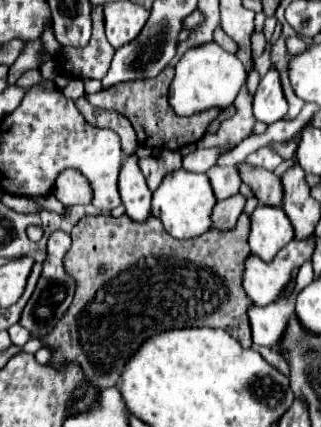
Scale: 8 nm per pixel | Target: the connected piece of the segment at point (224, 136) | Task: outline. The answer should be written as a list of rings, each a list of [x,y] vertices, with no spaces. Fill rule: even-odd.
[[[244,84],[242,92],[238,92],[236,100],[234,100],[234,108],[236,114],[220,124],[220,130],[216,134],[206,134],[200,140],[200,148],[212,148],[212,146],[236,146],[240,144],[244,138],[248,138],[252,134],[252,128],[256,124],[254,114],[252,114],[252,94],[248,92],[248,86]]]

